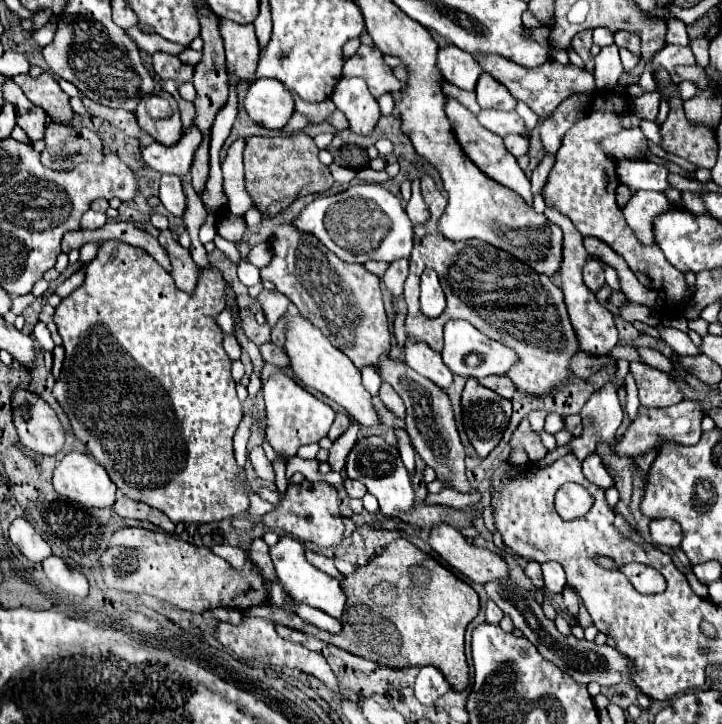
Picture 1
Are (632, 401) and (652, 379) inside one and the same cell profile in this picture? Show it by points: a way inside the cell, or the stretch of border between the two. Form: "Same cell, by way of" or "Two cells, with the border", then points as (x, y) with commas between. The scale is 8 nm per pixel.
Two cells, with the border (629, 371), (633, 374), (636, 380), (640, 404), (642, 405)

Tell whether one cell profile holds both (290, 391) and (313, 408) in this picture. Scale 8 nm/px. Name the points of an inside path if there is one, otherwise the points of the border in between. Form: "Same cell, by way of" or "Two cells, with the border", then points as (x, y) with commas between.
Same cell, by way of (314, 407)

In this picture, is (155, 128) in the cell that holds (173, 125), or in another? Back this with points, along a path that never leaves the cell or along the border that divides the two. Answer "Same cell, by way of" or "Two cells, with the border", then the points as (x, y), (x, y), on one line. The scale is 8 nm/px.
Same cell, by way of (164, 128)

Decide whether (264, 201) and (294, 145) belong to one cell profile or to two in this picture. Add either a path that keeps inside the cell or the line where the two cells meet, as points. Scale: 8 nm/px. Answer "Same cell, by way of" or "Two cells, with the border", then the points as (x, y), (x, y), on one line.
Same cell, by way of (268, 170)

